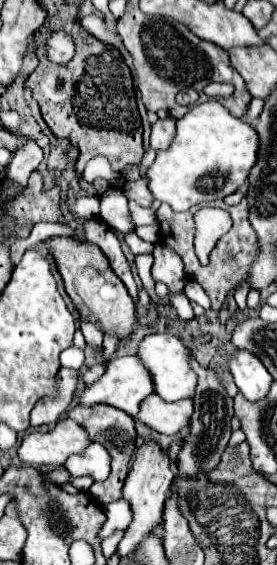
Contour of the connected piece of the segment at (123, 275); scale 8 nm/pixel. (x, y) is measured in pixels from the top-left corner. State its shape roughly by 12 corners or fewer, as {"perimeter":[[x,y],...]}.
{"perimeter":[[99,218],[85,220],[83,242],[95,244],[137,300],[131,268],[115,232]]}

